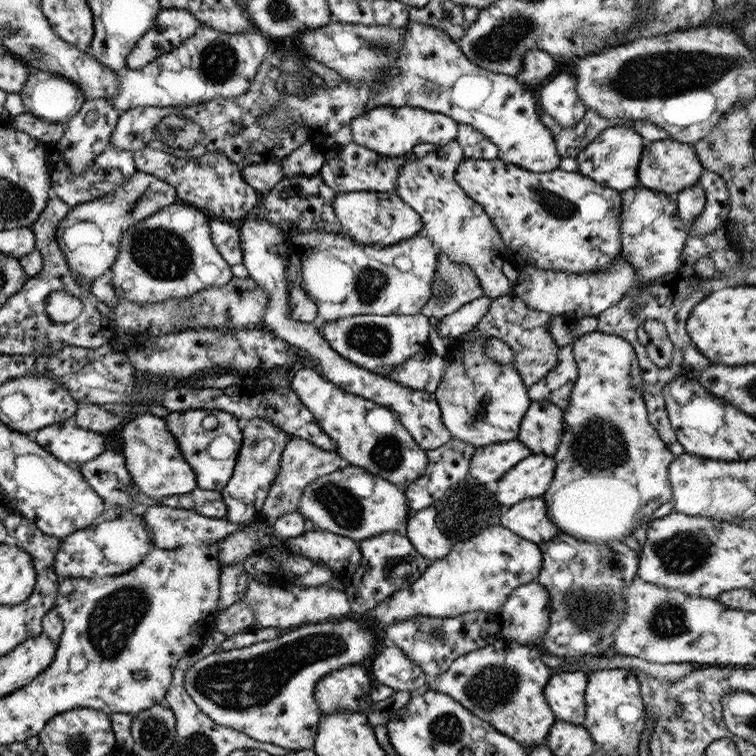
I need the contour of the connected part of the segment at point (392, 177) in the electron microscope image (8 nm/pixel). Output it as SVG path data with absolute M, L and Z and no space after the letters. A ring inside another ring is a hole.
M349 142L339 149L339 156L323 164L319 176L335 193L351 191L371 191L380 193L394 192L401 158L379 155L364 146Z

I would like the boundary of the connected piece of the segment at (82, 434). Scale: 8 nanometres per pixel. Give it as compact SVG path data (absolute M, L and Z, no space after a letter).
M73 418L44 426L30 436L43 450L70 466L95 460L105 450L101 433L77 427Z

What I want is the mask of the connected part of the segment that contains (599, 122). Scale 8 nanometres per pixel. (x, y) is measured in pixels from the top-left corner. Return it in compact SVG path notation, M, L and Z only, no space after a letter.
M585 110L581 120L575 126L559 126L551 116L547 116L545 112L539 112L541 123L551 131L556 146L557 154L560 158L574 158L589 144L594 138L601 134L606 128L623 125L631 127L631 120L619 120L619 118L603 118L591 110Z

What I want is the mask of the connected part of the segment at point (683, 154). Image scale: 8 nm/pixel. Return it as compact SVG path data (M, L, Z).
M673 139L643 142L641 158L637 164L638 186L661 191L673 197L679 190L697 184L703 169L691 143L682 143Z

